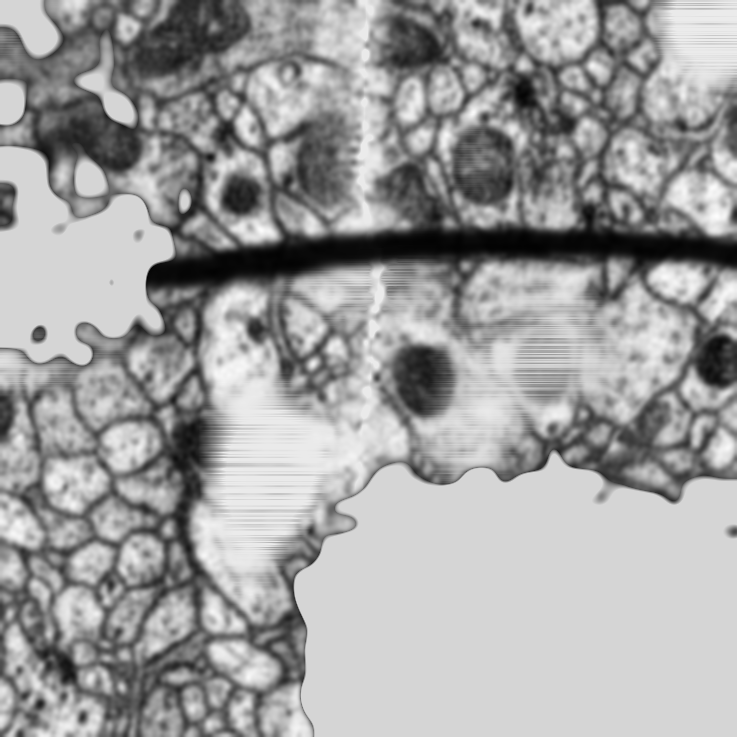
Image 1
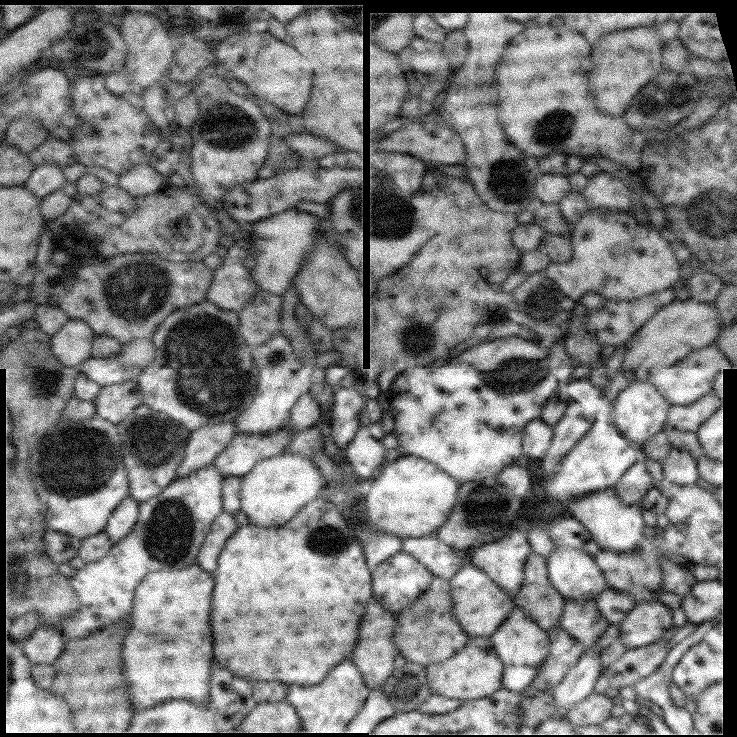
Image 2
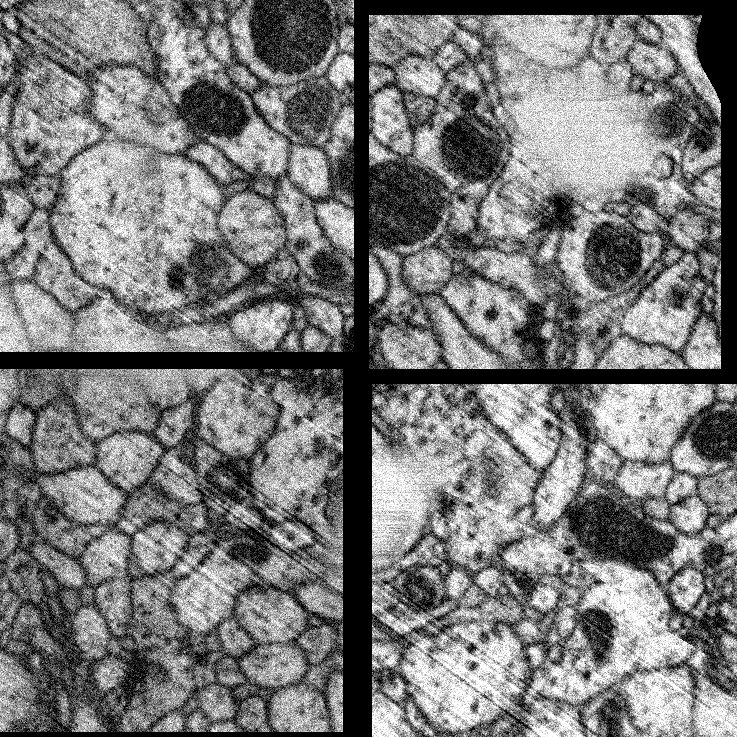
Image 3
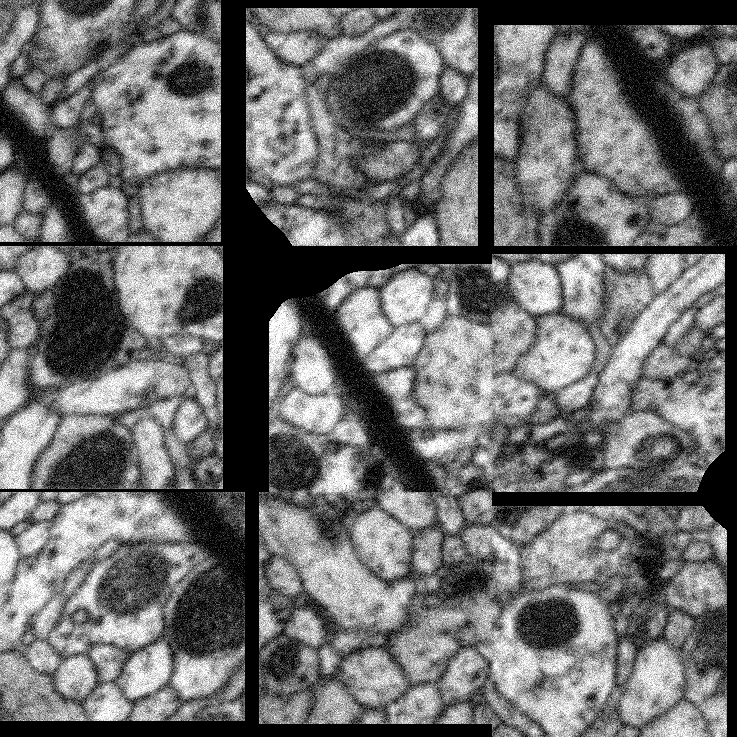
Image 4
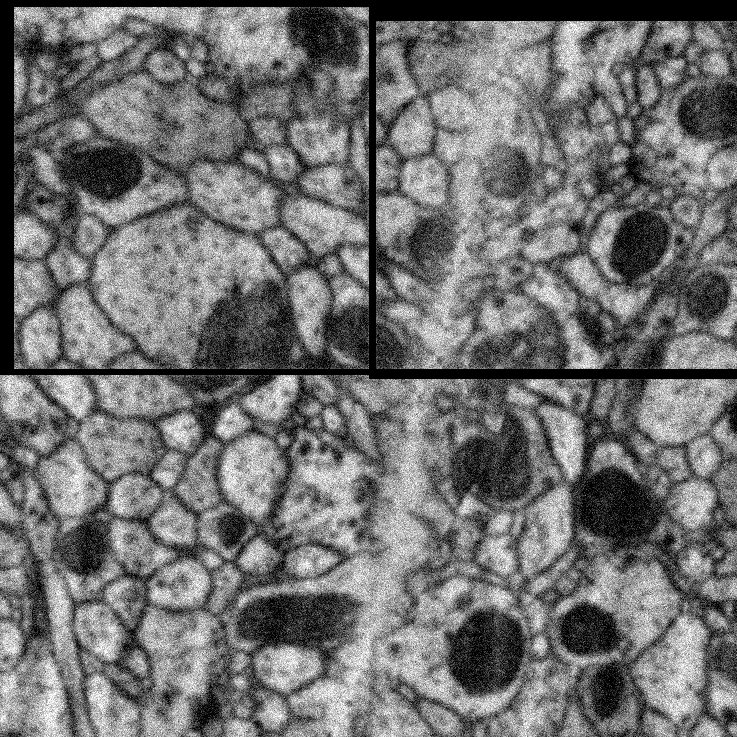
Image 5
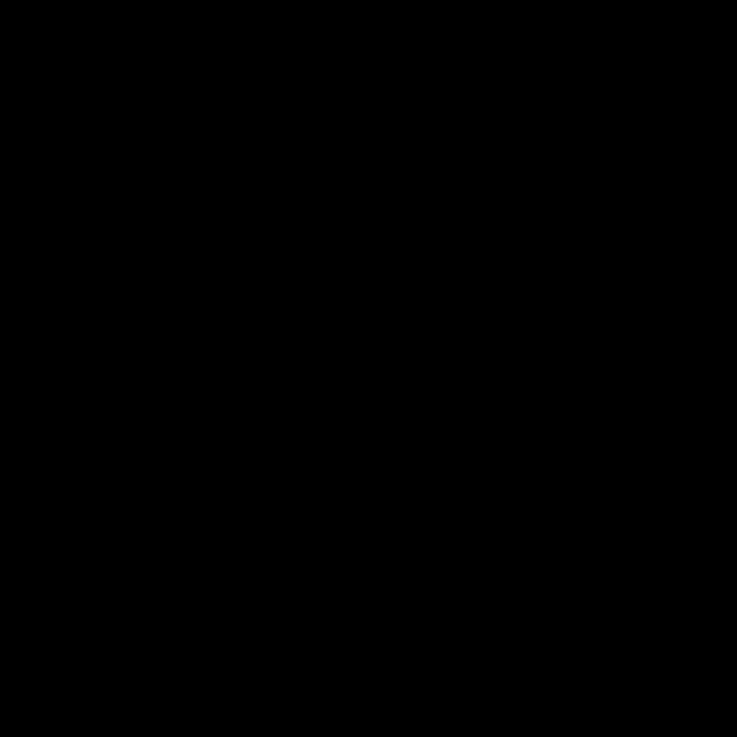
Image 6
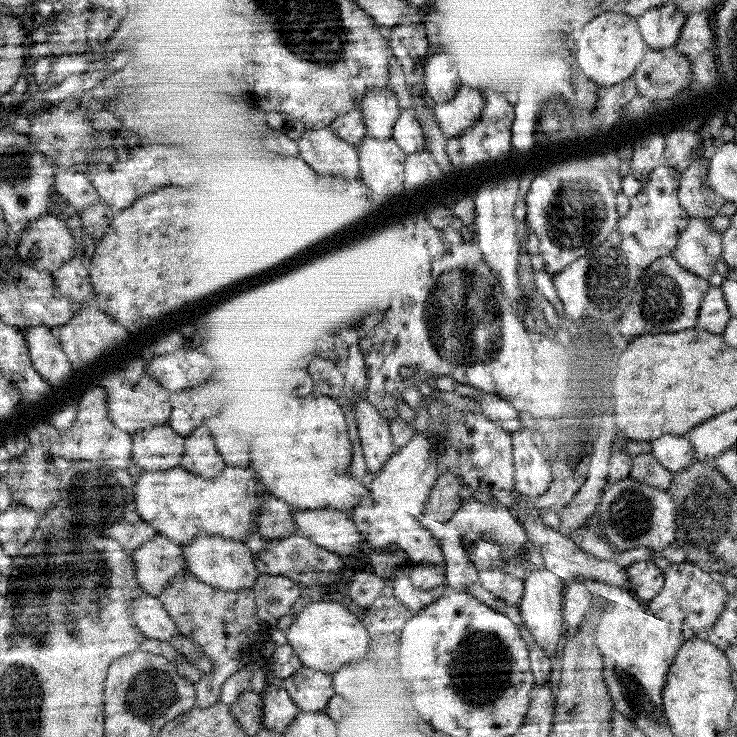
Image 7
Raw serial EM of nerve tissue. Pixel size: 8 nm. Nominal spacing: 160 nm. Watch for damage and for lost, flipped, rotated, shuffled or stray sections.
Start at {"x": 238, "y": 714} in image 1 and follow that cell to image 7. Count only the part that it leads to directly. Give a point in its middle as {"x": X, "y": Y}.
{"x": 314, "y": 734}

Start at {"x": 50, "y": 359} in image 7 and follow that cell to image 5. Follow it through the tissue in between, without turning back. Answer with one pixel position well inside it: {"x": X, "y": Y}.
{"x": 43, "y": 343}

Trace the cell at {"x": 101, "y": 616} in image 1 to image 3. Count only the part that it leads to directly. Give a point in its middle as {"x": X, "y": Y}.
{"x": 88, "y": 629}

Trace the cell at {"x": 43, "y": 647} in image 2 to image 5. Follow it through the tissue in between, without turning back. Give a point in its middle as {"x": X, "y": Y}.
{"x": 165, "y": 67}

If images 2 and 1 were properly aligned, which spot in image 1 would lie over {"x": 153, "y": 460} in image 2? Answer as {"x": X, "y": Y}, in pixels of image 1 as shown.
{"x": 311, "y": 185}

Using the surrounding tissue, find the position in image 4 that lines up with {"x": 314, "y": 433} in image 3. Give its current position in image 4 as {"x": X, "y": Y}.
{"x": 147, "y": 140}

